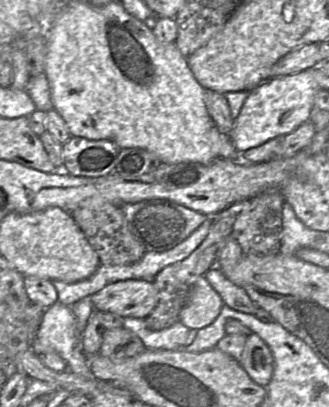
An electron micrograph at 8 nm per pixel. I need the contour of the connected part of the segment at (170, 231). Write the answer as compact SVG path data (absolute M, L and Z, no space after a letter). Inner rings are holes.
M149 199L119 205L128 229L145 251L163 252L175 247L195 231L205 220L206 214L166 199Z

